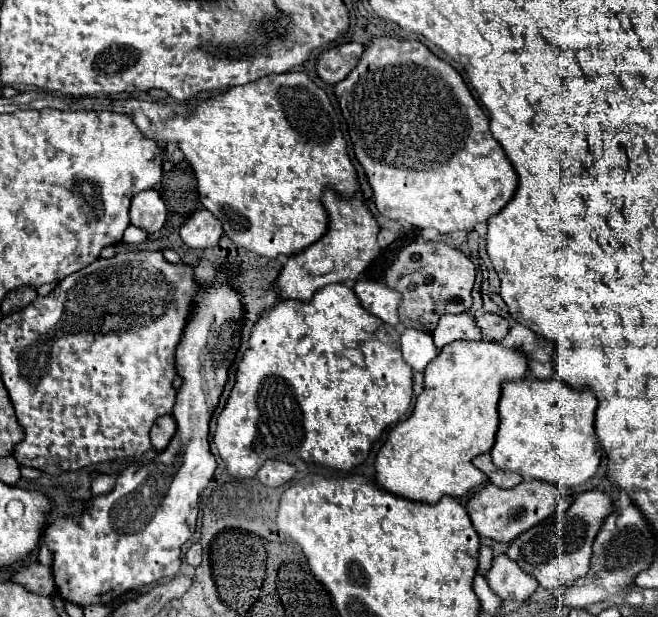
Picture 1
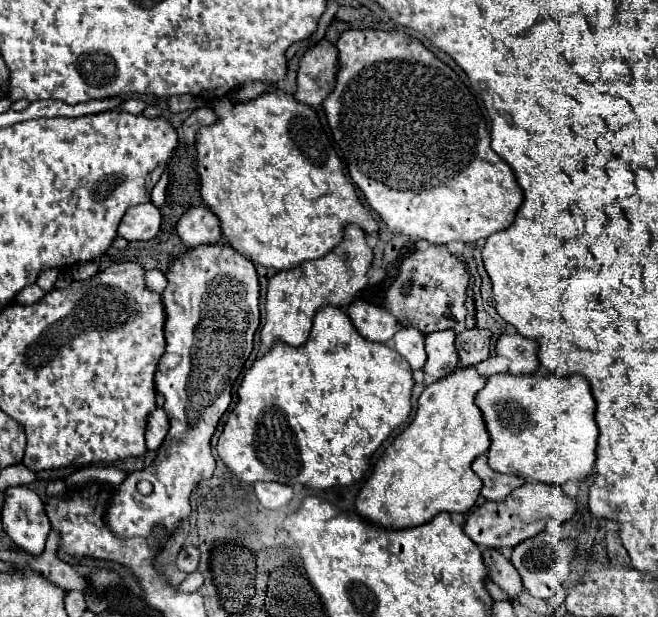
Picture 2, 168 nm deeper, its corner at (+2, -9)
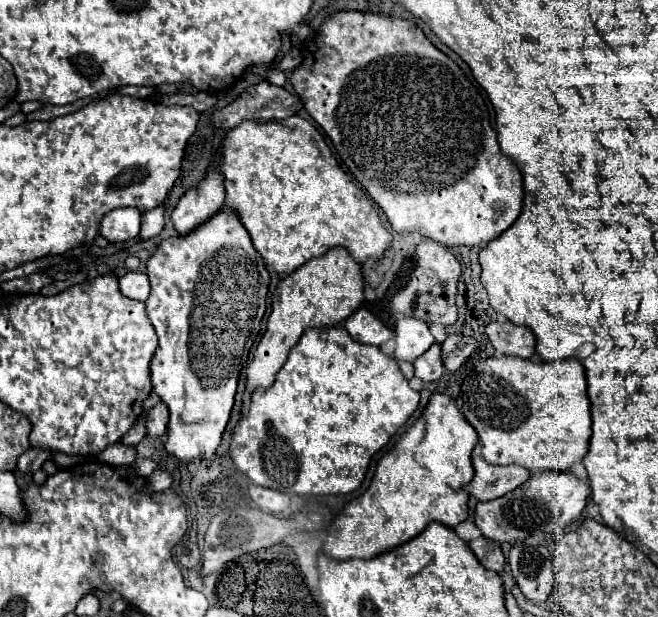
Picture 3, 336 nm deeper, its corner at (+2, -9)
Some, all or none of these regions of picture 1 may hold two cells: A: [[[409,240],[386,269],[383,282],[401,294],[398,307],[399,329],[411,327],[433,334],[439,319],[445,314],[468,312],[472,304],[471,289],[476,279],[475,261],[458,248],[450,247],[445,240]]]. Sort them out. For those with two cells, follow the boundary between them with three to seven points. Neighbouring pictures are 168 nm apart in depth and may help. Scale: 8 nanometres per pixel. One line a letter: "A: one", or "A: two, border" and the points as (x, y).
A: one

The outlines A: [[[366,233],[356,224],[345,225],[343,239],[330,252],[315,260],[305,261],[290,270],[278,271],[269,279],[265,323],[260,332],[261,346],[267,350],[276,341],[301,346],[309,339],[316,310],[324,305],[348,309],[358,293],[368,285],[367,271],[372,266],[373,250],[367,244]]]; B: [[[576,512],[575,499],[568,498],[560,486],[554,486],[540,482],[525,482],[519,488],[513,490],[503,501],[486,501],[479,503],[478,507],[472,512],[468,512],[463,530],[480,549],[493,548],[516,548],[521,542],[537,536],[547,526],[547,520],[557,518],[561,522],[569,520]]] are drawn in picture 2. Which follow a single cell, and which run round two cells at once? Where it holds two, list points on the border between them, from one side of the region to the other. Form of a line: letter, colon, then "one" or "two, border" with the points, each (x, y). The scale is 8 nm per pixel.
A: one
B: one

